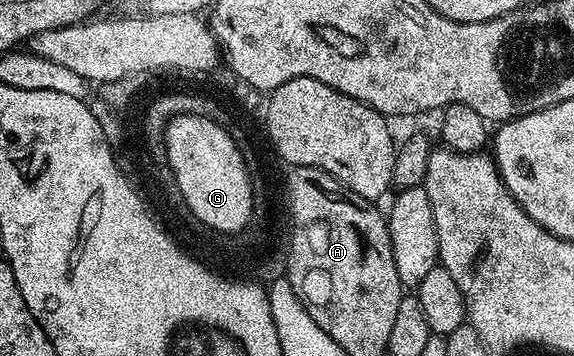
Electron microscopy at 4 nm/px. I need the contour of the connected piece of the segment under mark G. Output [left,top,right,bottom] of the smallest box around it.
[162,113,254,235]

